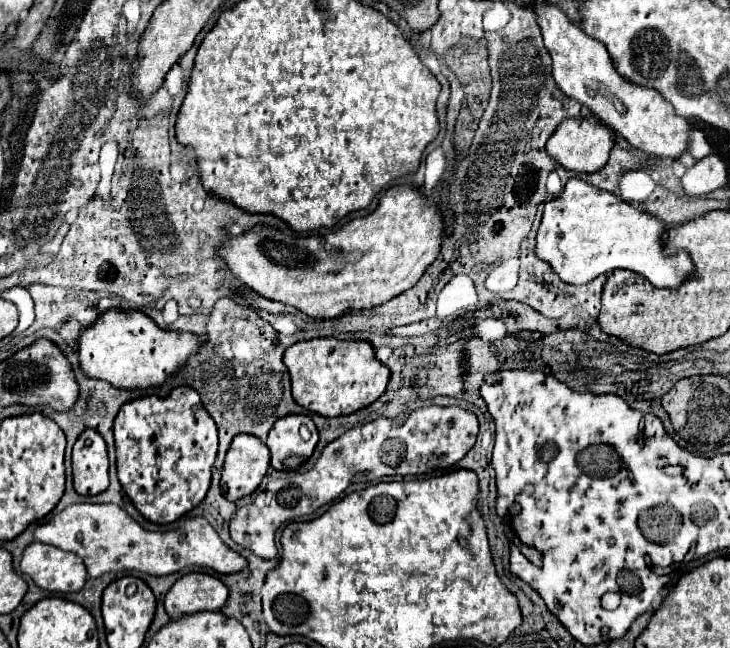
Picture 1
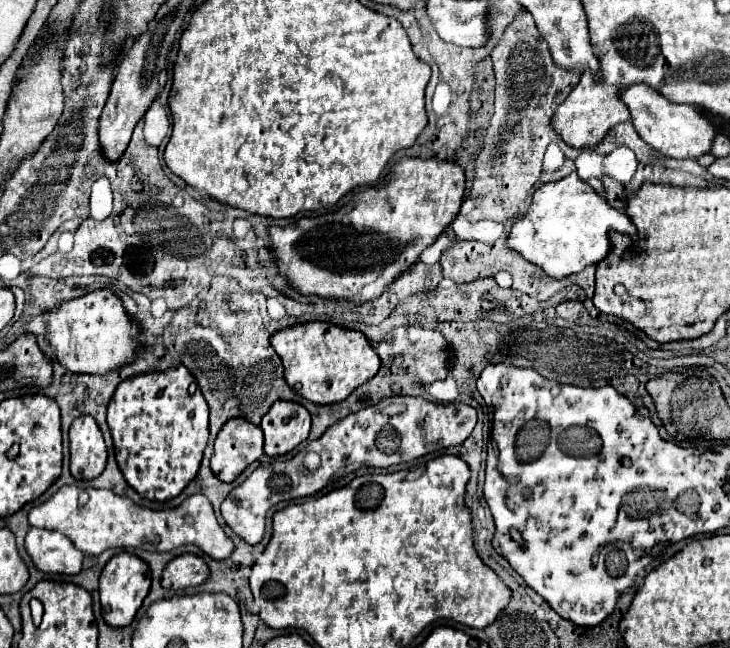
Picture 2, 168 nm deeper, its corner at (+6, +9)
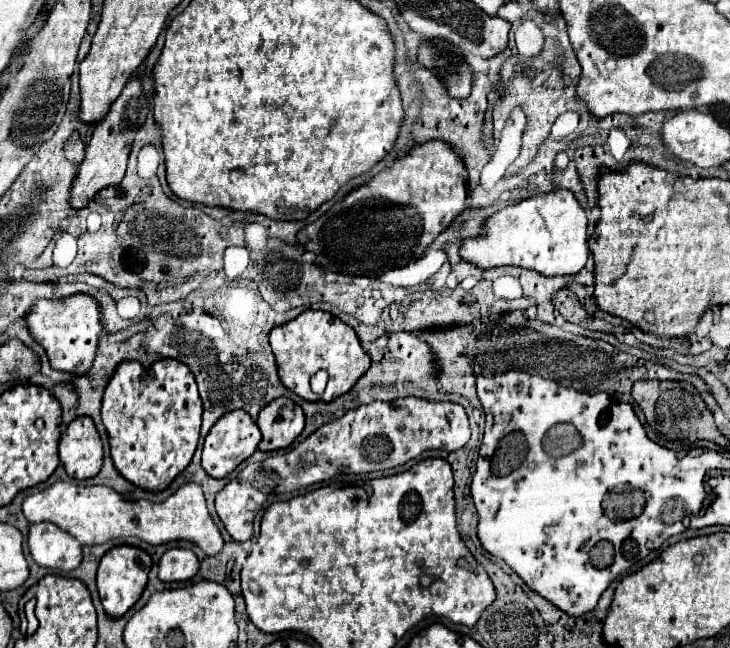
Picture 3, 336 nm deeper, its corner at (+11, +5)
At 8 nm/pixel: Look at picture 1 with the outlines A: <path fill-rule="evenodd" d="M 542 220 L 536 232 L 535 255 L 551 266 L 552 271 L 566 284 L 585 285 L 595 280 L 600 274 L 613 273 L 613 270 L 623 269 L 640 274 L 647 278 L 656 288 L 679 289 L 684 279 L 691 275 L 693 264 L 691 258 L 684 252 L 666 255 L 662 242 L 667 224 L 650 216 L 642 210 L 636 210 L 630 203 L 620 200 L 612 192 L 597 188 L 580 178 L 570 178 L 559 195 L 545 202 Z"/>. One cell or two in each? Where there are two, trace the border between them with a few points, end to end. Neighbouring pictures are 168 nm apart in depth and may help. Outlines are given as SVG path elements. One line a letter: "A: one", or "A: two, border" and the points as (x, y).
A: one

